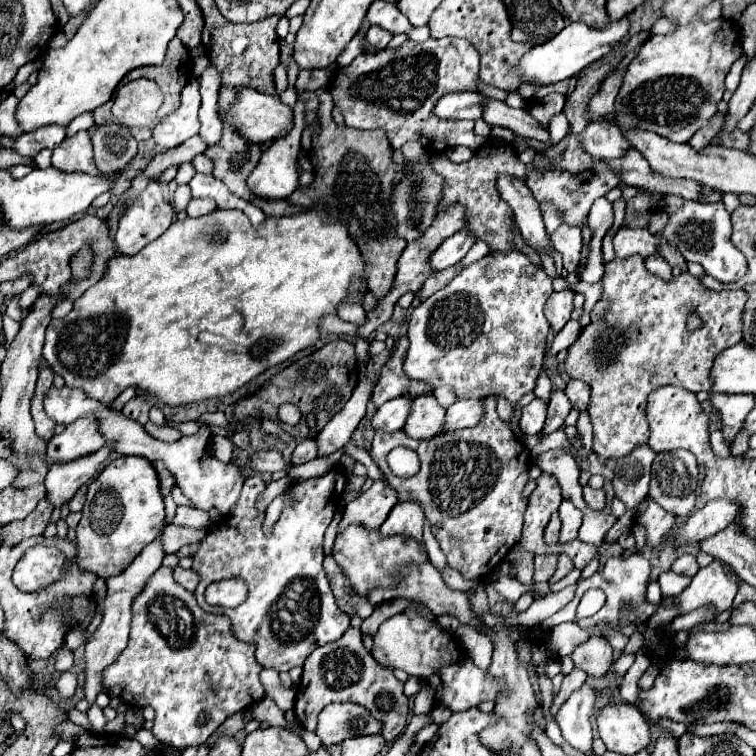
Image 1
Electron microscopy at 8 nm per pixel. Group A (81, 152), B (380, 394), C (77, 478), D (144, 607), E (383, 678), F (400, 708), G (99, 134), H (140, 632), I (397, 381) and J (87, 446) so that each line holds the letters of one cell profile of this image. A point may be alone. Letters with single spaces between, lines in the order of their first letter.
A
B I
C
D H
E F
G
J

